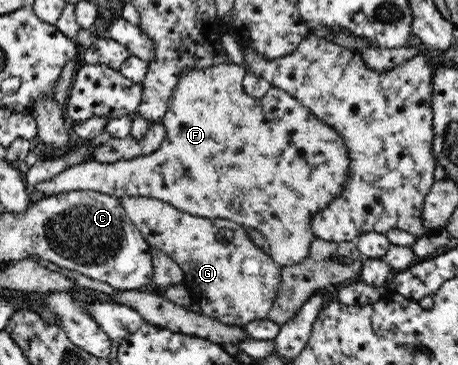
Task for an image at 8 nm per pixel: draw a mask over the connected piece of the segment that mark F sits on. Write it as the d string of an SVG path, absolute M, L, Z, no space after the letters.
M233 63L214 64L206 66L206 68L184 68L178 76L178 84L172 91L172 98L168 104L166 114L160 120L165 128L165 140L161 145L153 150L150 154L141 157L131 158L130 160L120 159L113 163L101 163L93 159L86 162L80 162L74 166L68 167L61 174L54 176L51 180L37 186L39 196L47 196L62 191L71 190L94 190L104 194L110 194L118 197L148 197L155 198L177 209L186 211L188 214L200 216L208 219L228 219L243 227L250 227L262 232L269 244L269 255L281 266L294 266L294 264L302 264L308 254L310 254L310 246L312 240L316 238L316 233L312 230L312 220L316 214L320 214L322 210L326 210L342 192L346 189L349 180L352 161L350 161L350 153L348 153L348 145L344 141L344 137L334 130L328 123L323 122L318 116L303 106L294 96L286 91L272 85L268 92L262 98L252 98L245 93L243 87L243 77L245 69Z

